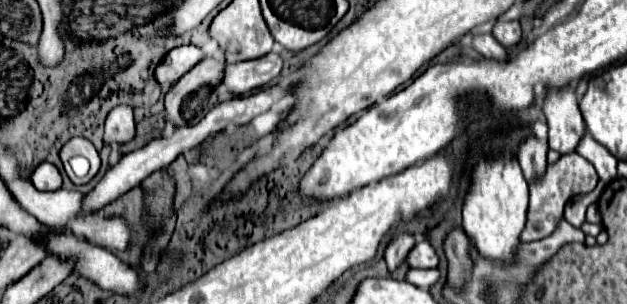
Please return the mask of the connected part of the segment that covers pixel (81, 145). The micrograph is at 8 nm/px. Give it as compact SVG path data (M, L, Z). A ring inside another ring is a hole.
M82 137L70 139L70 143L66 143L62 147L60 157L62 157L62 163L64 163L64 170L74 185L86 185L100 169L100 155L98 155L98 151L94 149L94 145L88 139L82 139ZM74 155L84 155L90 161L90 171L88 171L88 175L84 179L78 178L70 167L70 157L74 157Z

